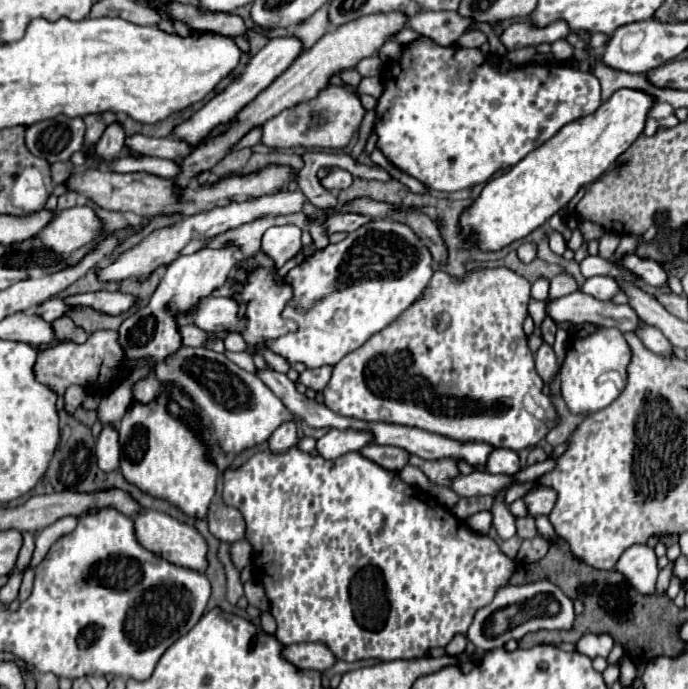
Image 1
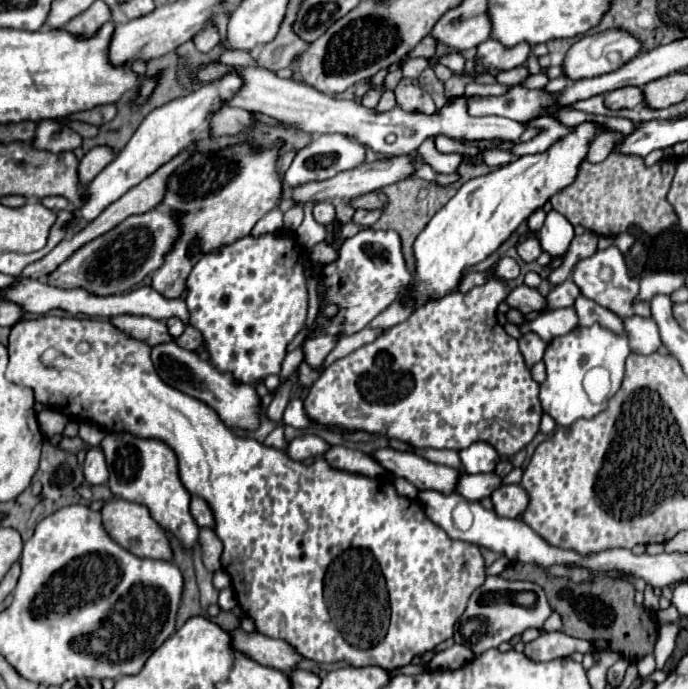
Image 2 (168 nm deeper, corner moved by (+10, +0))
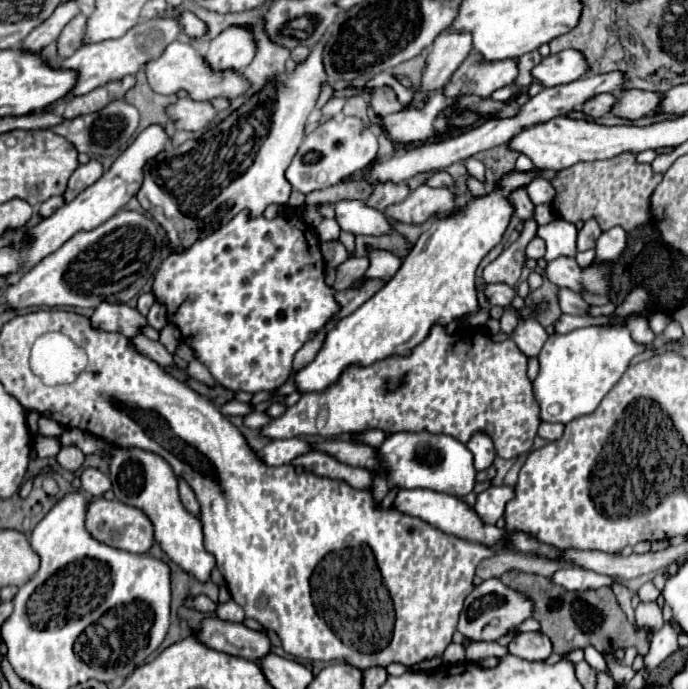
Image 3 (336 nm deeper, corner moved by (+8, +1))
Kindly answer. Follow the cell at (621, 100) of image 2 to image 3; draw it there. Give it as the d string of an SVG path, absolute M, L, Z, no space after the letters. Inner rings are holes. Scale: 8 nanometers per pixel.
M598 94L582 106L582 112L586 112L592 118L600 118L600 116L606 116L614 108L614 102L618 102L614 94Z

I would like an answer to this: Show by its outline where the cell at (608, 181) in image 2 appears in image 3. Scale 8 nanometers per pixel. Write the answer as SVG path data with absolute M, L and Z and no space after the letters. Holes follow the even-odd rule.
M620 154L608 160L578 162L552 176L556 198L552 200L554 212L576 224L576 218L586 222L594 218L602 232L622 226L626 232L648 224L650 218L650 194L654 186L662 182L662 174L654 174L650 164L636 162L634 154Z

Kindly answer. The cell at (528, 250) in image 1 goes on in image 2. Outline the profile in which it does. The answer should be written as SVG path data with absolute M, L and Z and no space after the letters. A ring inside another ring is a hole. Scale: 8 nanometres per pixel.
M528 237L524 243L520 243L518 247L518 255L524 259L524 261L536 261L538 255L542 253L540 249L540 241L536 237Z

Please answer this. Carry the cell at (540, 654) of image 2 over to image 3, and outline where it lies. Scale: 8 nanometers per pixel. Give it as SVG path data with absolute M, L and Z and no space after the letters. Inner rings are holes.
M524 632L508 644L508 650L518 658L536 662L546 660L552 654L552 642L542 632Z

